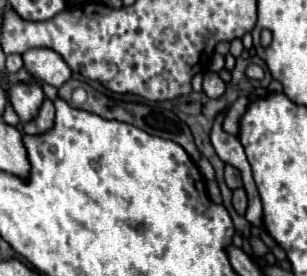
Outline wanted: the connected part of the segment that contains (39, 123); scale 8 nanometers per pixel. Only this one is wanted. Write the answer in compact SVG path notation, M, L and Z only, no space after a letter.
M45 98L43 104L41 104L41 108L39 108L39 112L37 112L37 116L33 120L29 120L29 122L23 124L23 132L27 132L27 134L41 134L43 130L51 128L53 118L55 118L53 102L49 98Z

